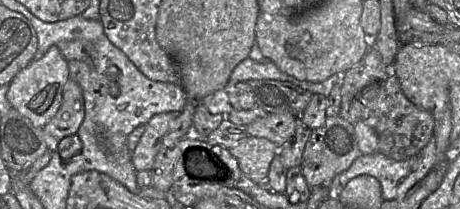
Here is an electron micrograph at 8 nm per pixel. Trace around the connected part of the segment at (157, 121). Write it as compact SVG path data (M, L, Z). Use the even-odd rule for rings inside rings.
M159 113L145 125L145 131L131 155L131 162L136 172L151 170L163 138L179 113Z

